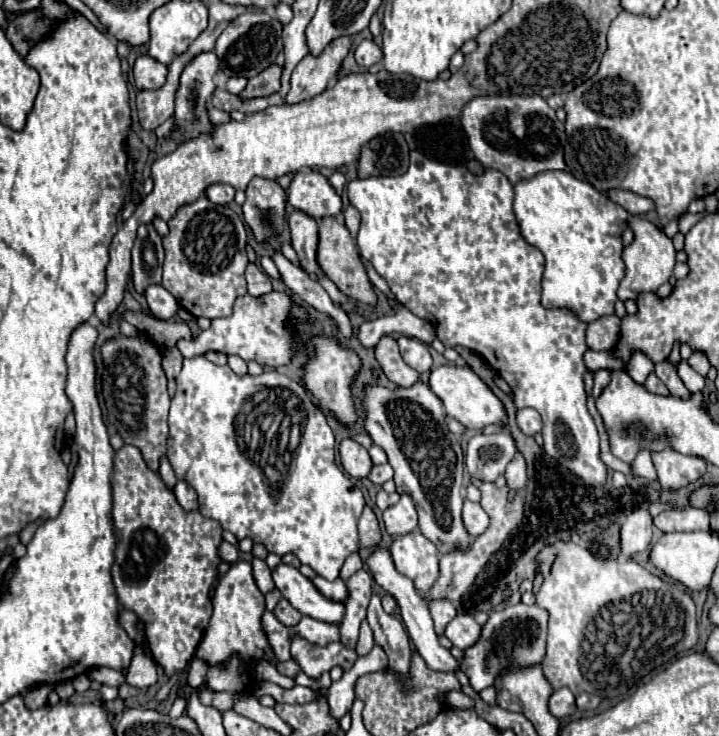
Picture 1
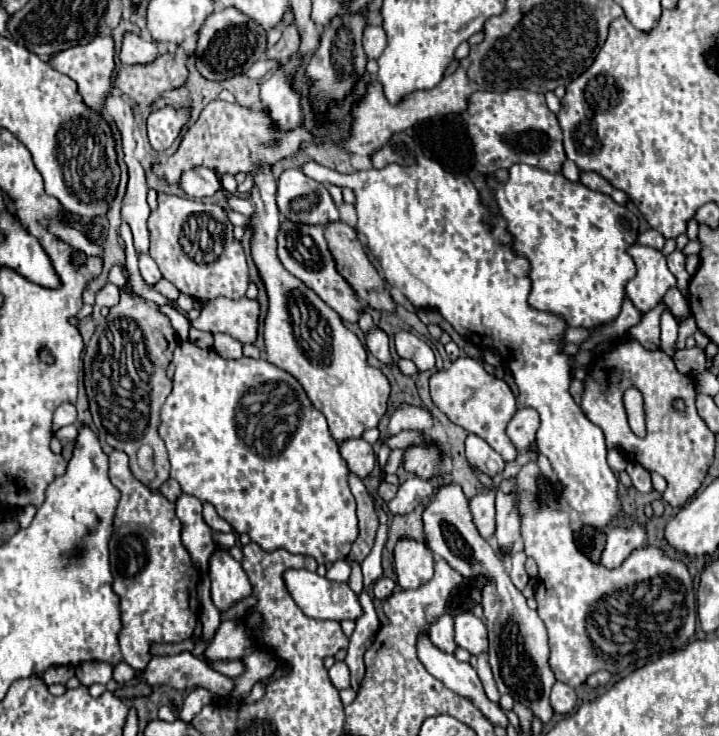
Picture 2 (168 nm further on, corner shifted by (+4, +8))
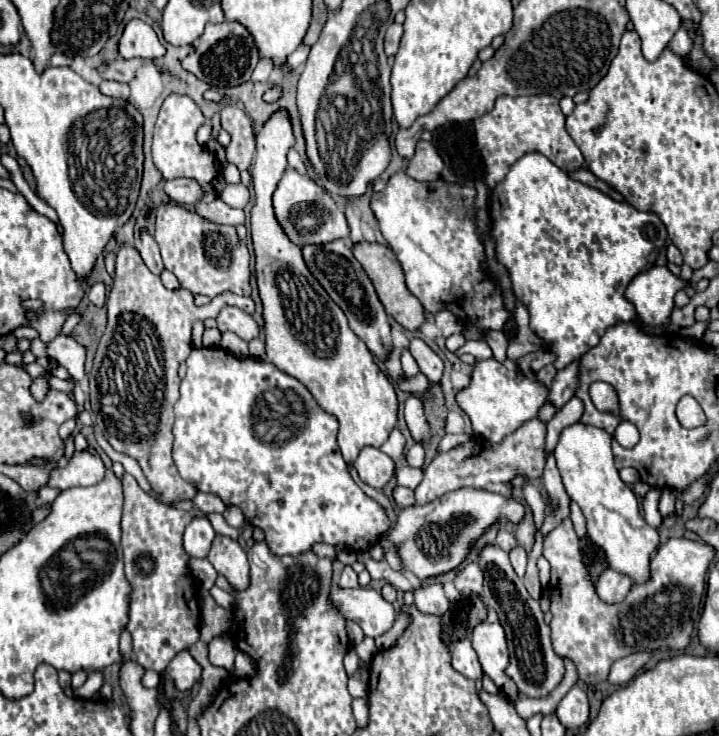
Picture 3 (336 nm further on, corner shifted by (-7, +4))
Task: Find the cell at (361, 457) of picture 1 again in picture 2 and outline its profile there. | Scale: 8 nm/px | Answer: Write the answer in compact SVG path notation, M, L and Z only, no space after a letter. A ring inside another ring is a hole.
M347 439L339 447L341 457L345 459L349 471L353 471L357 477L367 479L369 473L375 467L375 453L373 447L363 439Z

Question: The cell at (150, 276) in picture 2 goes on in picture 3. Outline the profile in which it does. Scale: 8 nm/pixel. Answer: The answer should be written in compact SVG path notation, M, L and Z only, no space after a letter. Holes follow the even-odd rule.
M142 231L142 237L140 237L140 255L146 263L146 267L154 273L154 275L162 275L164 271L164 263L162 263L162 257L160 257L160 249L158 249L158 243L154 241L154 237L146 231Z

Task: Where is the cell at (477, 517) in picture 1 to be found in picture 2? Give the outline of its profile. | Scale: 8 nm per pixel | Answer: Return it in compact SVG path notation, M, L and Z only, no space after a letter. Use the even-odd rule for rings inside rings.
M489 491L485 495L477 495L469 501L469 505L479 533L489 539L495 533L495 493Z

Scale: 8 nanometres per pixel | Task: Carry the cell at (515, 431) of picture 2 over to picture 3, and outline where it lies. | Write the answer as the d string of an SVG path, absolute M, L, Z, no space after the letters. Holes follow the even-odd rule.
M540 419L526 421L520 429L510 433L504 443L488 443L486 439L472 439L470 443L450 449L448 453L440 453L426 469L424 479L416 487L416 505L430 503L440 495L464 489L464 487L484 487L486 483L508 483L514 475L528 475L530 479L540 479L544 471L544 439L546 439L546 423Z

